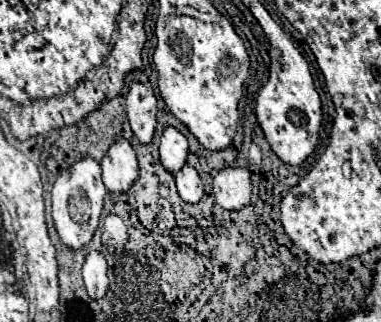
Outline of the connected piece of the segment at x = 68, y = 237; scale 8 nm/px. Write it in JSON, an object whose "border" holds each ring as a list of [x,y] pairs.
{"border":[[[89,156],[77,160],[73,166],[69,166],[59,174],[59,178],[53,184],[51,198],[53,198],[55,228],[63,244],[67,244],[69,248],[81,248],[93,238],[103,210],[105,194],[107,190],[105,184],[101,182],[101,164]]]}

